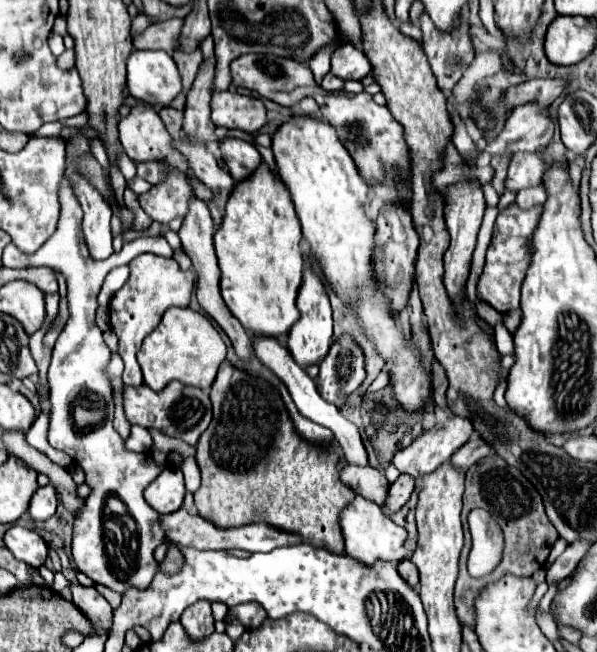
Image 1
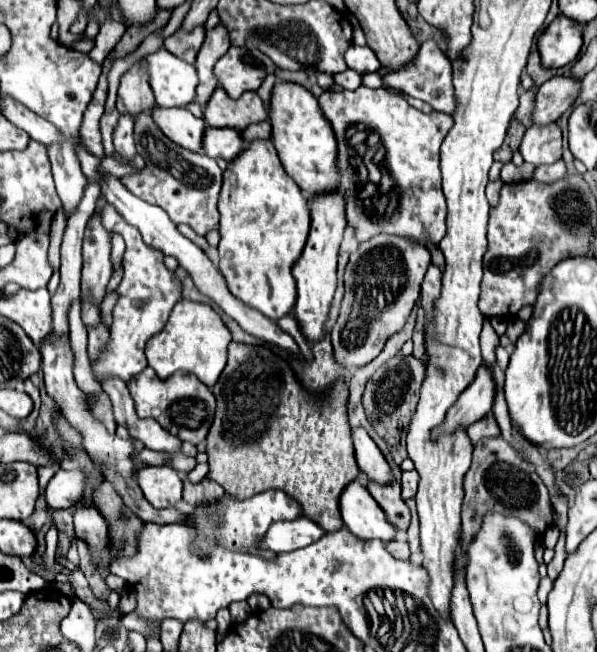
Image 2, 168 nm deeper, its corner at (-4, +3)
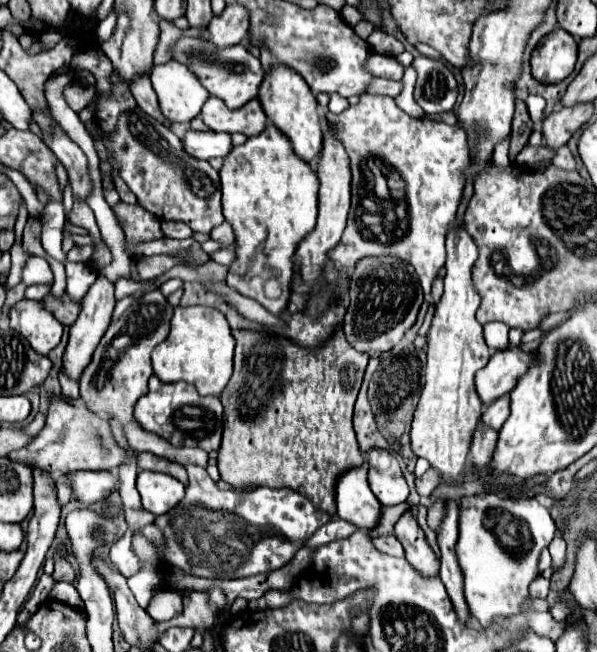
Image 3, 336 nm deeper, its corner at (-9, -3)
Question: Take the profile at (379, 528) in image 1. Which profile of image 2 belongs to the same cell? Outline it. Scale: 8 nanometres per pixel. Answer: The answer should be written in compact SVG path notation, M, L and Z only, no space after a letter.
M352 481L344 489L340 497L340 513L350 533L362 541L380 539L386 543L394 541L398 535L398 529L390 525L388 517L382 513L382 507L360 481Z

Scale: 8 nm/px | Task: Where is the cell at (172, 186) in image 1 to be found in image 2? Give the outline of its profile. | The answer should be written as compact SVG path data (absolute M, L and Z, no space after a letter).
M140 115L134 125L136 149L144 157L146 167L136 173L122 177L122 183L130 193L140 197L146 203L154 203L162 207L168 217L180 225L190 225L198 235L206 235L208 231L218 227L218 193L222 187L222 169L208 155L198 155L174 145L154 123L152 117Z

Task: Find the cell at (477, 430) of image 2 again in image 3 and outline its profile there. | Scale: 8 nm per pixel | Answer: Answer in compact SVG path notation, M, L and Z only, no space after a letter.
M509 393L499 397L495 403L491 403L485 411L483 411L483 423L493 427L493 429L501 429L503 423L509 417Z

